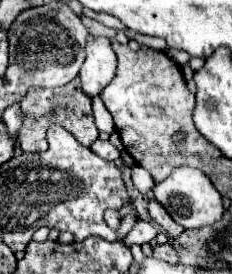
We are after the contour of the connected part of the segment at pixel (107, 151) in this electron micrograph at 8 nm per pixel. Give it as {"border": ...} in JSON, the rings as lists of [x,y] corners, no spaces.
{"border":[[[94,142],[94,144],[90,146],[90,150],[92,150],[94,154],[98,154],[100,158],[106,158],[106,160],[116,160],[116,158],[120,158],[120,152],[116,150],[116,146],[114,146],[112,142]]]}

